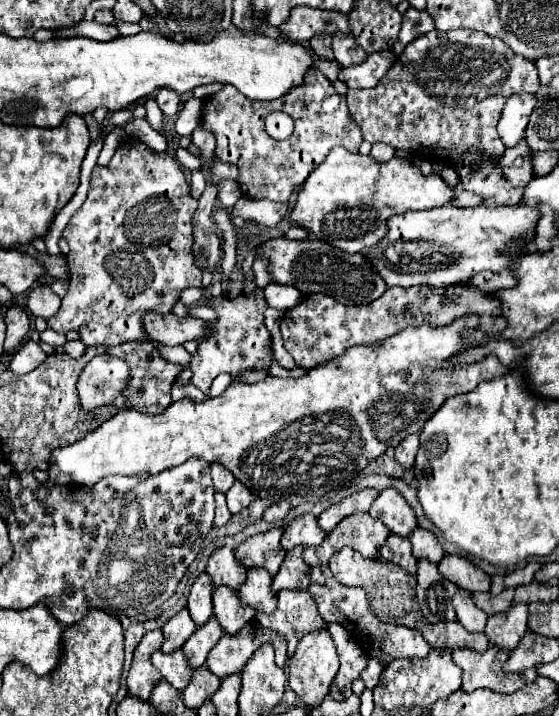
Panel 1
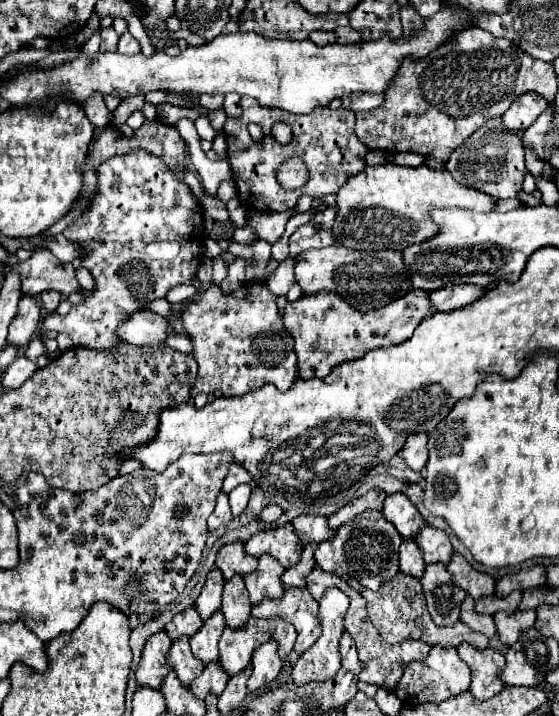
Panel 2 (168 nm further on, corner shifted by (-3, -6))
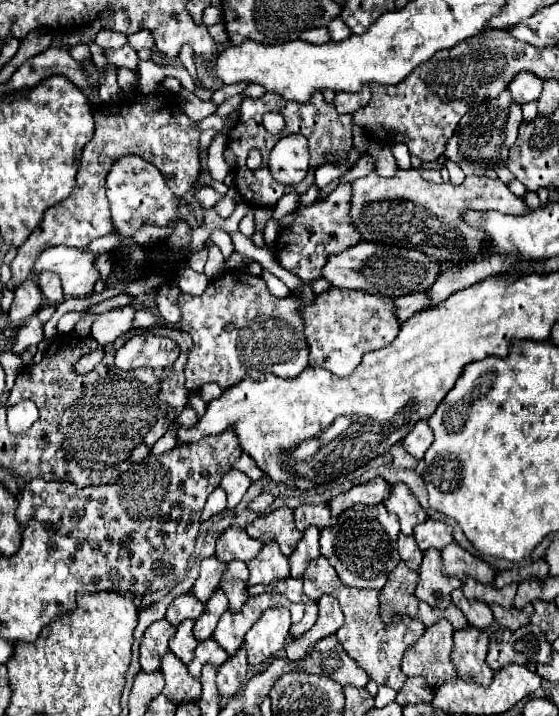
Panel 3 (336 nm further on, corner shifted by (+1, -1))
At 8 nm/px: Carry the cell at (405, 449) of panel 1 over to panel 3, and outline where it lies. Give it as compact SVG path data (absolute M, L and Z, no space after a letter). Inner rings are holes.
M418 420L414 430L402 440L402 446L414 456L414 458L422 458L424 452L430 448L432 444L432 430L428 426L426 420Z

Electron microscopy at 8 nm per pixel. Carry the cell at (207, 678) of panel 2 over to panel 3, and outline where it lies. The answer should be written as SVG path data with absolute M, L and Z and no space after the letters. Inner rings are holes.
M208 638L206 642L200 642L194 650L194 660L188 664L188 672L196 678L200 676L200 670L204 664L212 664L212 666L222 666L228 660L226 650L222 650L222 646L218 646L216 640Z

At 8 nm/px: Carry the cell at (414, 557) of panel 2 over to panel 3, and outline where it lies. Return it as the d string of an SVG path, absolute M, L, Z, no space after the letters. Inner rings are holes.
M400 534L400 538L398 538L398 554L406 562L406 566L410 566L412 570L418 570L418 566L422 562L422 550L416 546L416 540L412 536Z

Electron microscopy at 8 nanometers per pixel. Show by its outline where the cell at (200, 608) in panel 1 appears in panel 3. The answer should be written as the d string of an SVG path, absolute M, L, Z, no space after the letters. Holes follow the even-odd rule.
M216 556L202 560L202 564L200 564L200 576L196 578L194 588L192 588L194 596L200 602L206 602L210 598L210 594L218 588L224 570L226 570L226 564L220 562Z

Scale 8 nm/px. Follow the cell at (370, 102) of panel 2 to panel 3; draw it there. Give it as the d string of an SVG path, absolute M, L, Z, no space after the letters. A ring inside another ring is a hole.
M364 86L360 92L354 94L336 94L334 96L334 106L338 114L352 114L354 110L366 106L370 102L370 88Z

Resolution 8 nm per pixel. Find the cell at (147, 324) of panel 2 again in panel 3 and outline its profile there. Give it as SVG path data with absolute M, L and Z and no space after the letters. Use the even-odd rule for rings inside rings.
M122 306L122 308L108 310L104 314L98 314L94 318L94 326L90 328L90 336L98 344L106 346L106 344L114 342L118 336L132 330L132 318L134 318L132 306Z

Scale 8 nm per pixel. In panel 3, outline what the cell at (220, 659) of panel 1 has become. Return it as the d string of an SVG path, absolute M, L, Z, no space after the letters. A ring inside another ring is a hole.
M266 592L262 596L248 598L240 612L224 612L212 638L232 656L244 644L244 634L256 624L256 620L264 614L264 610L278 606L284 606L292 612L292 622L300 622L304 616L302 604L294 604L286 596Z

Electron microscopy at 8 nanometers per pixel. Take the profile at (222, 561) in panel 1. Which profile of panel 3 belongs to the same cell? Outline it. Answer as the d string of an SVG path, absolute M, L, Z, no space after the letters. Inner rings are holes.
M228 528L224 530L224 534L218 538L216 544L216 556L222 562L232 562L232 560L242 560L242 562L250 562L264 544L260 544L258 540L250 538L246 534L244 528Z

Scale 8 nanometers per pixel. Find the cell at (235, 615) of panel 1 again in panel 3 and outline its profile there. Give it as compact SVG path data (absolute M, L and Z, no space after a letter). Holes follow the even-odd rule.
M240 560L230 562L220 580L220 588L226 592L226 596L230 600L230 612L238 612L242 608L242 604L248 600L246 582L248 582L248 566Z

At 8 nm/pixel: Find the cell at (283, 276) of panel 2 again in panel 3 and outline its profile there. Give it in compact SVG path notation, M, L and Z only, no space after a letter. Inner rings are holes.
M348 182L338 184L326 198L320 198L310 206L300 206L294 222L281 230L274 246L274 256L278 264L310 284L322 278L322 266L326 264L326 258L330 254L340 254L342 250L348 250L350 246L362 242L362 236L354 230L354 224L350 222L350 198L352 186Z

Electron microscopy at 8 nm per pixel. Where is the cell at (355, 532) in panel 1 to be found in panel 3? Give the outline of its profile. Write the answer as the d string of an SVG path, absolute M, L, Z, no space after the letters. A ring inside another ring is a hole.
M384 504L376 506L354 506L338 516L336 526L328 526L320 532L320 552L330 560L336 574L346 586L374 588L380 590L386 584L390 572L398 566L400 556L396 540L400 534L398 516L390 514Z

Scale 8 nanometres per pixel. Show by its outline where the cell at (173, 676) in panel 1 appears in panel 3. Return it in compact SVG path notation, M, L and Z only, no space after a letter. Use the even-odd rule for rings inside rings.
M186 620L178 626L174 638L170 640L170 650L184 662L188 664L194 658L194 648L198 646L198 640L192 634L194 630L194 620Z

